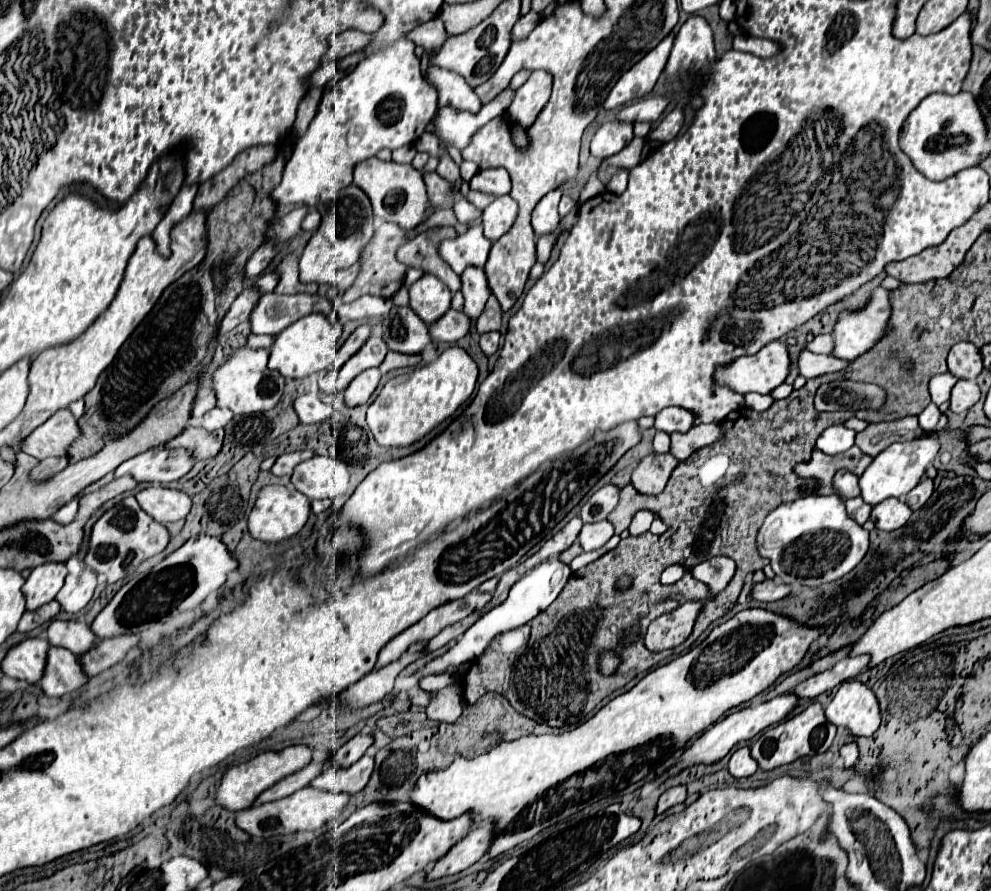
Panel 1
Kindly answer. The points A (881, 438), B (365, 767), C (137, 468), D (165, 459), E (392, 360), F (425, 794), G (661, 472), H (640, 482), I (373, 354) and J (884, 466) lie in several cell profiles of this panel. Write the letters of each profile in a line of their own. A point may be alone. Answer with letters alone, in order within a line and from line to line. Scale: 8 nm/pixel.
A
B
C D
E
F
G H
I
J

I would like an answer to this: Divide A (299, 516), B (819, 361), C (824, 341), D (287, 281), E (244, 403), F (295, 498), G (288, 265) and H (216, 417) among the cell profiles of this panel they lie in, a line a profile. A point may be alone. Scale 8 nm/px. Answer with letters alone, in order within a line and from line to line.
A F
B
C
D G
E
H

